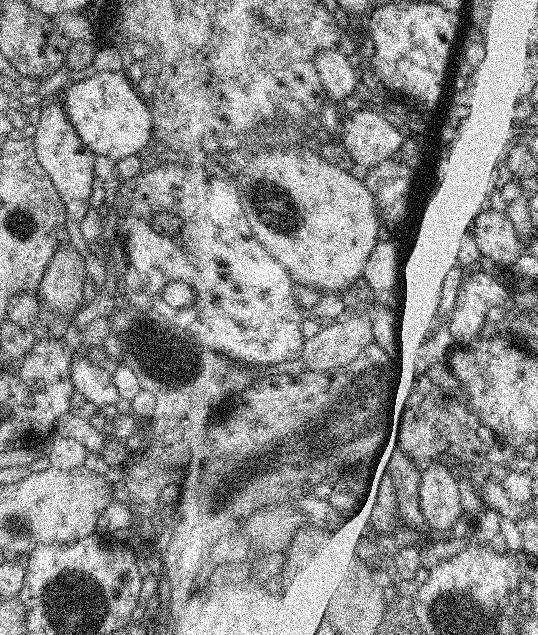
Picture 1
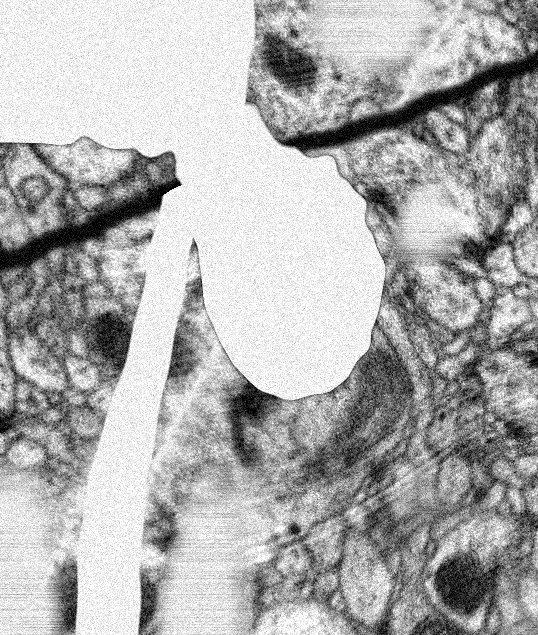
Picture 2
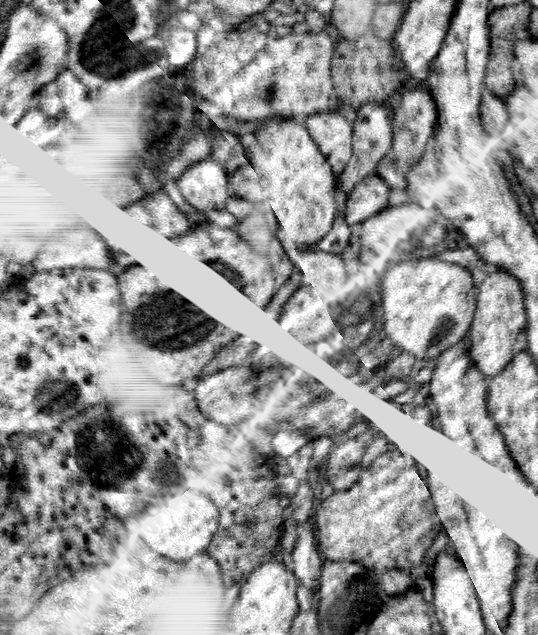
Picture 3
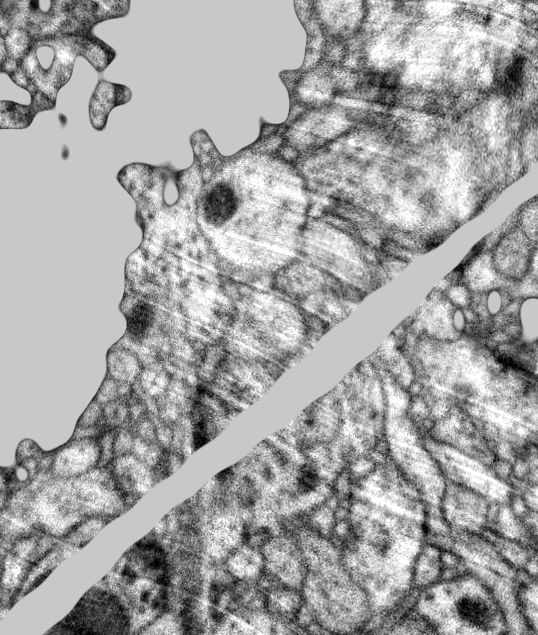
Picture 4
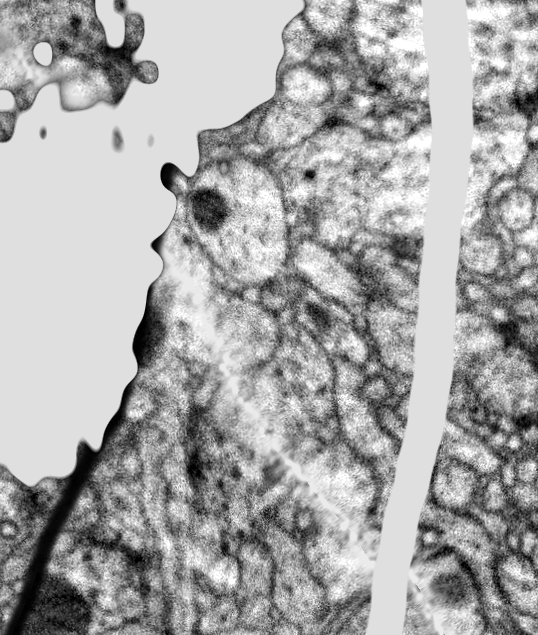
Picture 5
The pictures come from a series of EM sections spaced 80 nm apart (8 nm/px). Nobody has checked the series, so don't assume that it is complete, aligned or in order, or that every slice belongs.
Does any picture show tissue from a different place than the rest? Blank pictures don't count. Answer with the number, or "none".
3

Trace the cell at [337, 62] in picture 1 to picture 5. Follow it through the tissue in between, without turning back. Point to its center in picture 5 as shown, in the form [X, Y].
[302, 85]

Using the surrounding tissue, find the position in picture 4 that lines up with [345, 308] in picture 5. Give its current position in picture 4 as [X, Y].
[401, 335]

